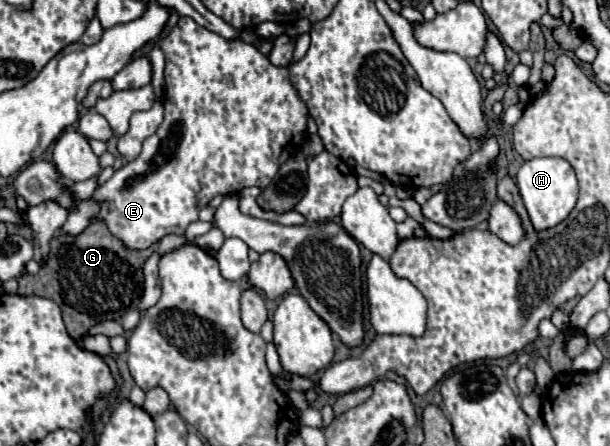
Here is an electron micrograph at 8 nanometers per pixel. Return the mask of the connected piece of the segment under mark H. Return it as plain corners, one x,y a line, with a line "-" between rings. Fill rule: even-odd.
532,158
518,170
518,188
534,224
534,230
546,230
560,224
576,206
578,182
572,166
564,158

